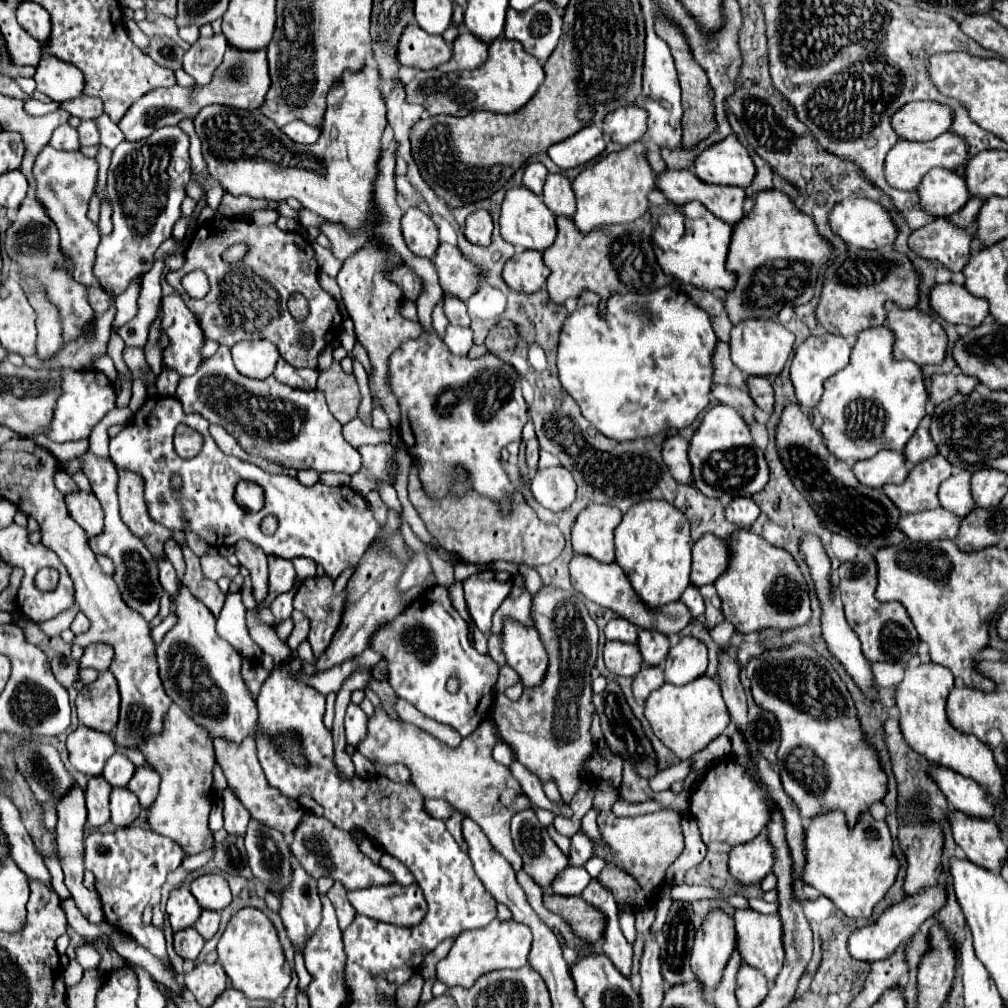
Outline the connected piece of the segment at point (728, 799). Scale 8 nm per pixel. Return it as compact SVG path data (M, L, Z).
M733 759L713 763L709 773L705 771L695 783L689 799L689 811L699 825L699 833L705 845L709 845L711 841L721 841L731 847L749 843L765 829L771 817L771 805L765 799L765 791Z

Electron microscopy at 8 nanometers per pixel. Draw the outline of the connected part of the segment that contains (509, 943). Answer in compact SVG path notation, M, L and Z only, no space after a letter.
M491 921L491 925L483 929L471 929L461 933L449 955L437 963L437 979L447 987L471 987L481 975L495 969L519 969L527 965L531 949L531 929L515 921Z

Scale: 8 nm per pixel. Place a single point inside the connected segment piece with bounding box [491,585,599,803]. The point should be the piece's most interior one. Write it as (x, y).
(549, 726)

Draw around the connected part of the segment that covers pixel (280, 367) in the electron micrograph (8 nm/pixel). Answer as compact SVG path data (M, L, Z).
M279 359L273 375L275 375L277 381L281 381L289 387L313 390L316 389L319 371L317 369L295 369L295 367L287 365L287 361Z

